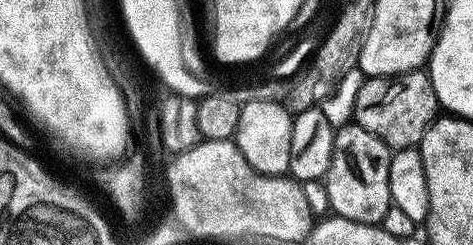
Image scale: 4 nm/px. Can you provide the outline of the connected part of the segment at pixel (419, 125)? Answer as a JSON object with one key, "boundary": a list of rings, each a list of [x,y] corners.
{"boundary":[[[415,70],[402,72],[398,76],[372,76],[363,79],[360,94],[356,96],[354,120],[369,132],[381,137],[392,150],[397,150],[421,145],[424,134],[439,112],[440,105],[436,98],[436,90],[432,86],[429,75],[425,71]]]}

